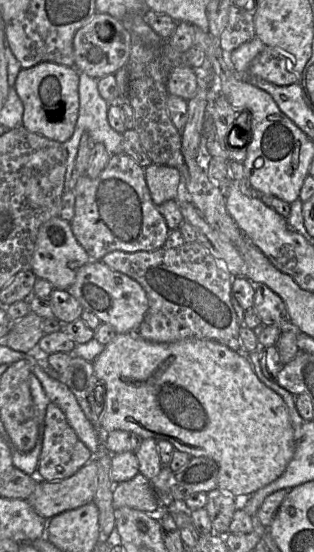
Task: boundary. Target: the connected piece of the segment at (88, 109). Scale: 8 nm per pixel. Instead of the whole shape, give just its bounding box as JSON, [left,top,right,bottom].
[64,73,123,191]

